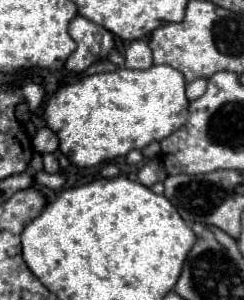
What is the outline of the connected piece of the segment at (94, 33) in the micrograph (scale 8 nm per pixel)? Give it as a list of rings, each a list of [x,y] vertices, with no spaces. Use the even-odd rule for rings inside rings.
[[[76,16],[70,22],[68,34],[78,44],[78,48],[66,60],[66,70],[68,72],[80,74],[86,68],[90,68],[92,64],[96,64],[100,60],[106,60],[110,50],[116,48],[114,36],[104,26],[92,22],[84,16]]]

